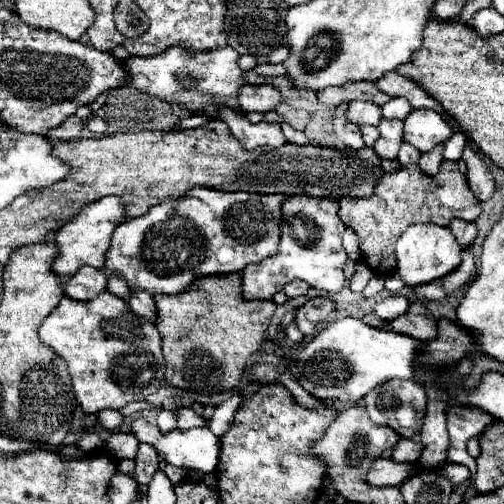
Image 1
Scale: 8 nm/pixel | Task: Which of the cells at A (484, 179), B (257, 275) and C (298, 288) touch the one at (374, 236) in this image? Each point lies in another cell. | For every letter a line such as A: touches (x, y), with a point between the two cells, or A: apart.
A: touches (470, 190)
B: touches (339, 215)
C: apart

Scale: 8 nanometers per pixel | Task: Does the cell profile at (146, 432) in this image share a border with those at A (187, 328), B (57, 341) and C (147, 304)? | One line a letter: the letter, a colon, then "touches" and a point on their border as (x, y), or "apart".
A: apart
B: apart
C: apart

